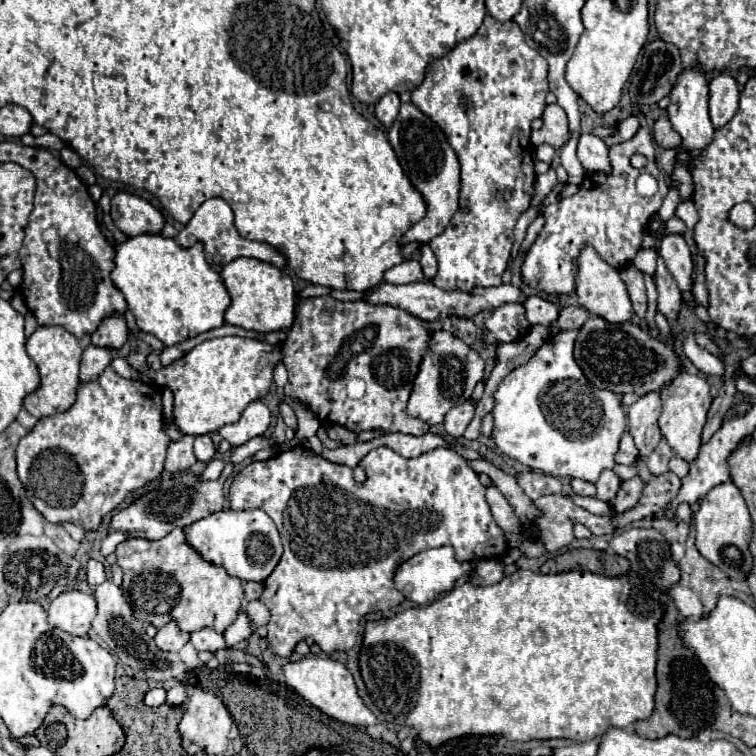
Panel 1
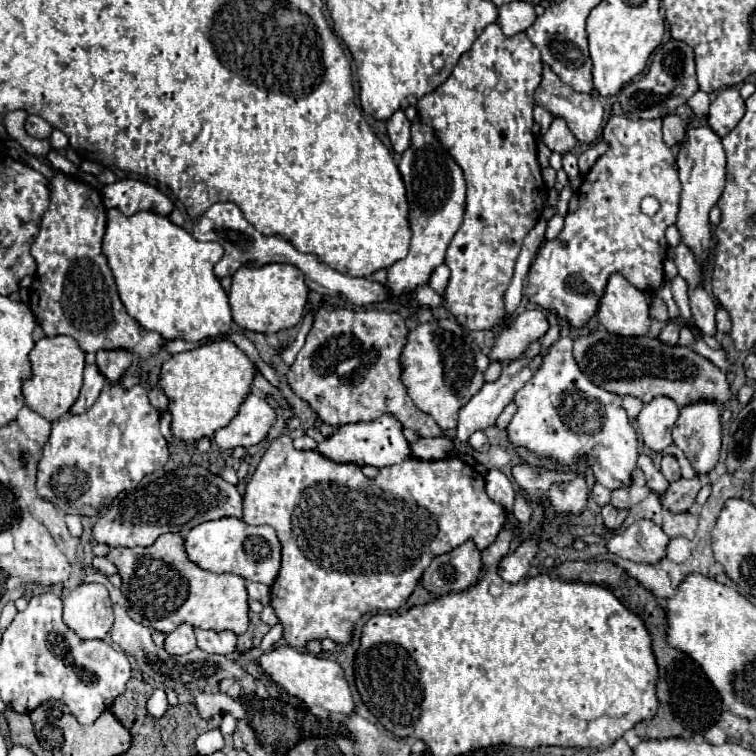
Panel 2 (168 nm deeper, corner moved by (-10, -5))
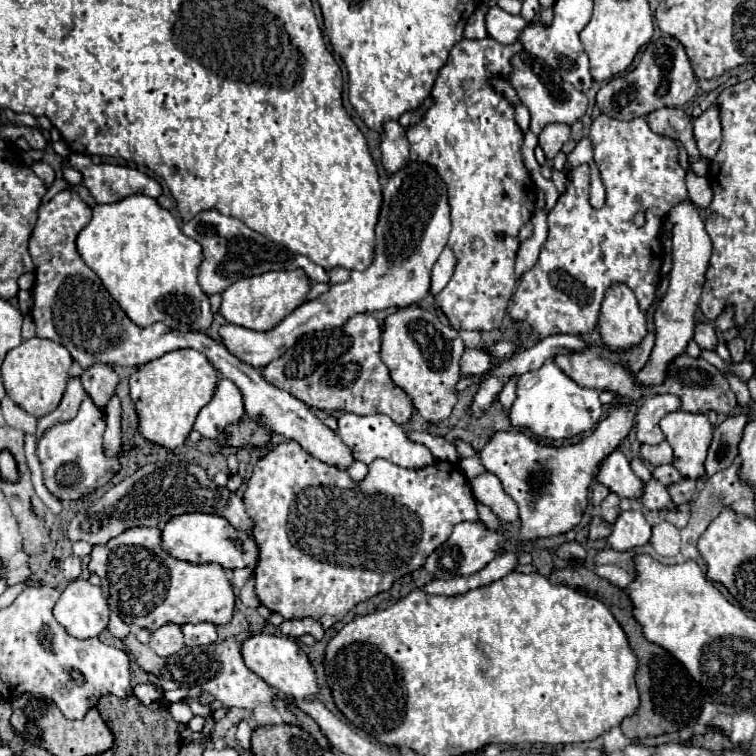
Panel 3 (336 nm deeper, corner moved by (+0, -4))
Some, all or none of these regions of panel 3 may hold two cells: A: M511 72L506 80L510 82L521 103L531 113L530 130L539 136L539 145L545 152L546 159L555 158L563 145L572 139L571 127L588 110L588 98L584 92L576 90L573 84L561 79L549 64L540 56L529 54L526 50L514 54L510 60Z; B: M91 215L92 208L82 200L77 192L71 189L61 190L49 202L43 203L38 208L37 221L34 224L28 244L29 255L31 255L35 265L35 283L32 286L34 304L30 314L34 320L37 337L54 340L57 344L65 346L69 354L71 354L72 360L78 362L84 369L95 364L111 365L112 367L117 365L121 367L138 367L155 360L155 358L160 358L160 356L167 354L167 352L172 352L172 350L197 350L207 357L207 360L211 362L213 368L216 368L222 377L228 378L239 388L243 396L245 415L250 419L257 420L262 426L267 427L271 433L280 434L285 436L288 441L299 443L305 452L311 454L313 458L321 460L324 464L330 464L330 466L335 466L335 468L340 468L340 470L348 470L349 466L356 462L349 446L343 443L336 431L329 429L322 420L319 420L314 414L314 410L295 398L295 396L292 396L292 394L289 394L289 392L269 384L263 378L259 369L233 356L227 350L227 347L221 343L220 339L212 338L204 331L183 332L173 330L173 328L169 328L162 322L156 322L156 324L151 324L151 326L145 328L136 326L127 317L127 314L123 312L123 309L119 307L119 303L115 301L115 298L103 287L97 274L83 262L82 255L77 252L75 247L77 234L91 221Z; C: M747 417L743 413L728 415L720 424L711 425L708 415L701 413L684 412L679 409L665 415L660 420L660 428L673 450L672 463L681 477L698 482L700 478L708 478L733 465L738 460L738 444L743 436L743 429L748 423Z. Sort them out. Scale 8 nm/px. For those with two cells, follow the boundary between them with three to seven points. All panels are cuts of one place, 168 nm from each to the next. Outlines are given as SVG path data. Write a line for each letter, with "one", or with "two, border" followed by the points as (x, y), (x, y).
A: two, border (570, 124), (564, 122), (548, 123), (540, 131), (539, 136)
B: one
C: two, border (712, 425), (711, 440), (703, 462), (705, 476)

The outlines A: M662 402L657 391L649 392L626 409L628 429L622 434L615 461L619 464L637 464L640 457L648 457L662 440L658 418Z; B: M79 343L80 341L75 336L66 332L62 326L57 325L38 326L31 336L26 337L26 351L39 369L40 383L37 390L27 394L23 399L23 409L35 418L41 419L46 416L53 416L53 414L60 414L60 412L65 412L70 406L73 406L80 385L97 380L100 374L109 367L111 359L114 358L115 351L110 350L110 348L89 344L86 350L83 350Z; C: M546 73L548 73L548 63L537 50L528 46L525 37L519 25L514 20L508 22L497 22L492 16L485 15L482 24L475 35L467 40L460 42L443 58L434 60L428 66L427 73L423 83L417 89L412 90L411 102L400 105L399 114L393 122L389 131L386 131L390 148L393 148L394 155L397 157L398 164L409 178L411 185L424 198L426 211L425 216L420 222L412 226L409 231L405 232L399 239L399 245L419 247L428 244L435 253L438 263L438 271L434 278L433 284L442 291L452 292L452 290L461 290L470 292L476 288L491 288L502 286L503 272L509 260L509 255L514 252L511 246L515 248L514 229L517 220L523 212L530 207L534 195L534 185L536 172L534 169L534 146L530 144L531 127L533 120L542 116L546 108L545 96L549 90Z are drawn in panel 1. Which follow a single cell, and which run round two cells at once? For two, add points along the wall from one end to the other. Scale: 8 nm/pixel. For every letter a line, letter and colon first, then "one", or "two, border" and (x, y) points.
A: two, border (627, 429), (634, 443), (640, 456)
B: two, border (84, 350), (81, 353), (79, 364), (78, 380), (80, 384)
C: two, border (410, 103), (418, 107), (444, 134), (460, 168), (456, 211), (442, 231), (428, 242)

